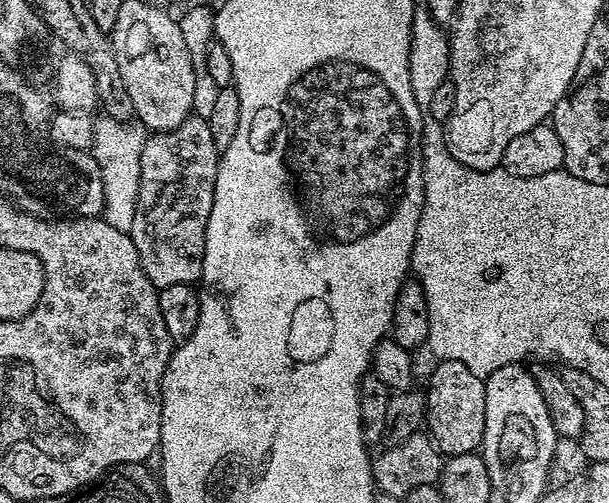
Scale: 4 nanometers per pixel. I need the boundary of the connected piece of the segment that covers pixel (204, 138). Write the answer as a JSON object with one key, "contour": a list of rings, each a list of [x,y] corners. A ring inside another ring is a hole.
{"contour":[[[190,115],[173,130],[146,136],[139,159],[139,199],[129,238],[139,251],[147,279],[159,291],[175,283],[200,282],[205,258],[207,219],[215,199],[219,152],[204,117]]]}

